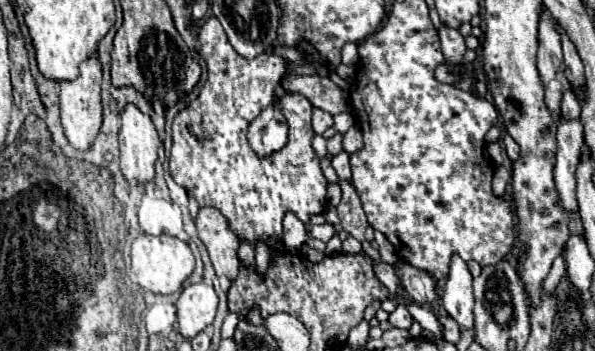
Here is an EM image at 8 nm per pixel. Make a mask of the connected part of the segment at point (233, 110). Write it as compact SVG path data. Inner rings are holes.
M212 16L198 28L198 52L206 60L208 78L200 90L200 96L190 102L186 110L182 110L172 126L172 150L170 150L170 174L176 184L184 186L188 194L194 194L200 206L214 206L218 208L230 222L230 228L238 234L238 238L248 240L254 244L256 238L266 240L268 236L282 236L282 218L286 212L294 212L304 224L310 222L310 216L322 214L326 208L326 184L320 170L320 162L316 152L312 150L310 142L314 136L310 118L312 118L312 104L308 98L300 94L284 94L276 98L274 90L278 80L286 74L286 66L290 62L278 54L262 54L254 60L246 60L230 46L222 24ZM276 104L282 114L286 114L286 122L290 126L290 138L286 146L266 158L258 158L254 150L248 146L246 130L250 122L266 110L266 106Z

